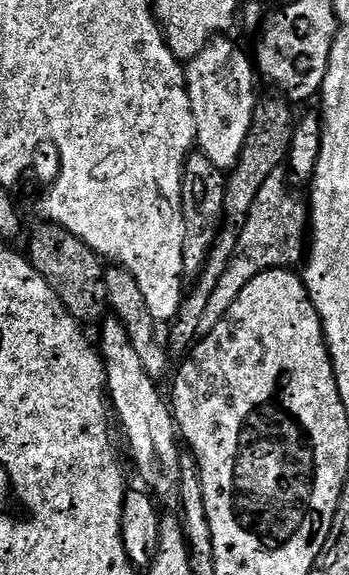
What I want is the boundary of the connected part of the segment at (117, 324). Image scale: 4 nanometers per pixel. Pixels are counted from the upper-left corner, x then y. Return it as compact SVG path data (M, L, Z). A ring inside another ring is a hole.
M115 316L106 317L101 323L101 334L97 348L105 364L107 394L114 413L121 418L136 468L145 485L154 493L165 488L165 472L180 473L182 453L175 444L177 439L176 419L170 405L161 399L156 381L148 376L133 348L132 333ZM102 325L102 326L101 326ZM157 491L157 492L156 492Z

